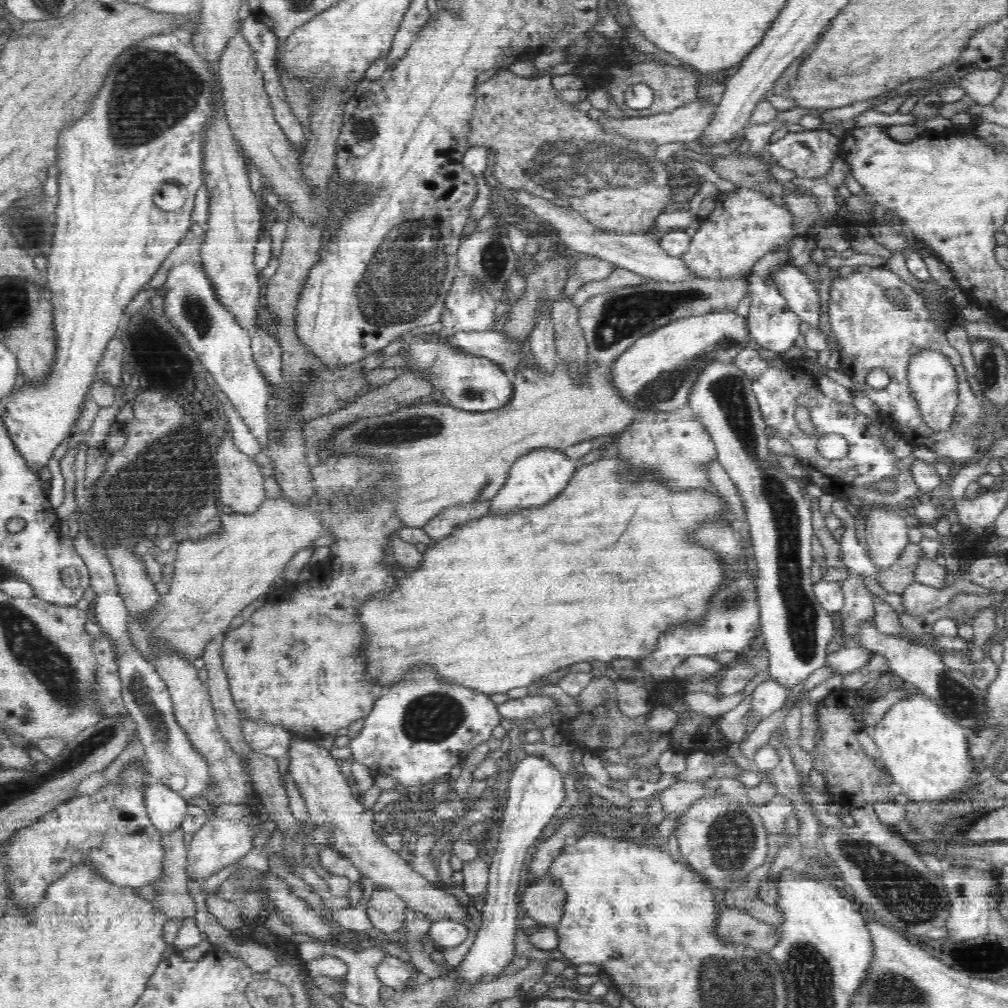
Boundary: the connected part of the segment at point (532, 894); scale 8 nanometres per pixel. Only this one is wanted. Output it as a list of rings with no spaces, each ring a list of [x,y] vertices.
[[[547,873],[545,876],[537,879],[534,885],[523,886],[520,893],[520,910],[533,918],[538,926],[555,925],[560,923],[564,912],[564,905],[567,904],[567,896],[560,887],[556,887],[553,878]]]

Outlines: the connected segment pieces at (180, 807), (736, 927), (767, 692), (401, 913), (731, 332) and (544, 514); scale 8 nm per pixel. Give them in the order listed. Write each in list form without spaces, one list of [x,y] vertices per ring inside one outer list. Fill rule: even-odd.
[[[158,782],[145,787],[144,802],[152,825],[161,834],[181,829],[188,806],[184,797]]]
[[[729,905],[718,916],[718,933],[732,943],[744,943],[761,952],[768,952],[779,939],[776,926],[766,924],[749,912]]]
[[[766,679],[754,689],[752,696],[752,706],[747,712],[752,712],[756,720],[764,720],[773,712],[784,707],[784,702],[788,698],[790,686],[778,684],[776,680]]]
[[[376,888],[368,903],[367,915],[382,937],[390,937],[404,925],[407,910],[393,890]]]
[[[735,309],[724,312],[710,312],[702,316],[684,317],[635,341],[631,348],[622,352],[610,365],[611,388],[619,394],[624,403],[640,412],[674,412],[687,405],[691,384],[704,363],[711,360],[734,363],[735,354],[750,339],[747,318],[738,315]]]
[[[603,457],[577,469],[561,494],[545,506],[514,514],[486,515],[474,522],[467,521],[454,528],[448,536],[438,539],[436,544],[428,545],[427,551],[422,554],[424,558],[418,570],[402,578],[402,592],[394,592],[394,596],[386,596],[386,600],[374,600],[374,604],[370,604],[370,608],[362,612],[361,624],[374,632],[374,640],[370,640],[370,654],[368,646],[364,648],[364,655],[370,656],[370,668],[366,668],[366,672],[370,672],[368,677],[374,677],[386,688],[386,684],[390,684],[390,680],[394,680],[394,676],[398,676],[398,672],[406,668],[406,664],[414,664],[414,660],[430,660],[430,664],[438,664],[438,672],[442,672],[442,676],[450,676],[450,680],[458,680],[458,684],[470,684],[470,688],[488,695],[506,694],[512,688],[530,687],[544,675],[577,662],[601,660],[609,663],[614,658],[643,659],[656,650],[660,638],[672,628],[688,628],[688,624],[702,626],[708,614],[708,598],[714,594],[714,590],[718,590],[718,586],[721,587],[727,581],[727,576],[723,568],[720,568],[716,556],[700,546],[692,546],[688,542],[688,534],[692,532],[696,522],[714,516],[716,512],[722,512],[722,524],[738,530],[736,514],[730,512],[728,504],[724,504],[722,488],[692,488],[690,492],[676,494],[648,478],[638,478],[646,476],[648,472],[650,471],[643,470],[641,473],[634,473],[628,459]],[[630,476],[638,482],[624,484],[624,480],[630,480]]]

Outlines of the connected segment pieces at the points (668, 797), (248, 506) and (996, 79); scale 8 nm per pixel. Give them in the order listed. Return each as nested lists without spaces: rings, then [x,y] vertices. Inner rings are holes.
[[[678,781],[660,795],[663,810],[667,813],[681,813],[690,808],[693,802],[700,800],[700,796],[709,793],[709,789],[702,781],[681,782]]]
[[[226,436],[219,442],[215,452],[215,468],[218,471],[219,502],[230,506],[234,513],[240,515],[252,515],[258,512],[258,508],[266,499],[264,476],[254,459],[250,459],[234,445],[232,437]]]
[[[978,68],[964,76],[956,76],[955,80],[961,80],[959,86],[977,105],[988,106],[998,96],[1005,86],[1005,75],[995,68]]]

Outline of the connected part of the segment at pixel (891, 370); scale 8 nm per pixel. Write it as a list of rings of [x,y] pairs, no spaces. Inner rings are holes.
[[[809,235],[794,238],[788,253],[788,262],[798,268],[803,268],[802,272],[806,273],[807,280],[811,281],[815,292],[823,296],[822,312],[826,312],[826,320],[830,321],[832,334],[840,345],[839,370],[852,378],[858,392],[864,392],[866,398],[878,406],[877,419],[884,427],[890,426],[898,438],[908,440],[913,445],[926,446],[951,465],[975,459],[979,455],[977,442],[980,428],[982,428],[981,420],[985,414],[985,401],[977,397],[970,389],[963,357],[956,348],[948,343],[945,332],[942,332],[941,327],[934,322],[926,306],[925,298],[885,266],[870,268],[870,266],[862,265],[856,272],[850,272],[848,276],[830,276],[826,279],[828,277],[826,272],[822,272],[818,263],[810,259],[810,249]],[[890,287],[901,289],[906,295],[904,308],[900,308],[898,303],[886,296],[885,291]],[[924,351],[944,354],[956,368],[955,372],[958,372],[960,406],[955,415],[956,420],[949,430],[935,431],[922,421],[921,410],[919,410],[921,406],[918,406],[912,388],[909,387],[907,375],[909,364],[914,357]],[[874,368],[881,368],[889,374],[890,382],[886,388],[874,389],[866,384],[866,378]]]

